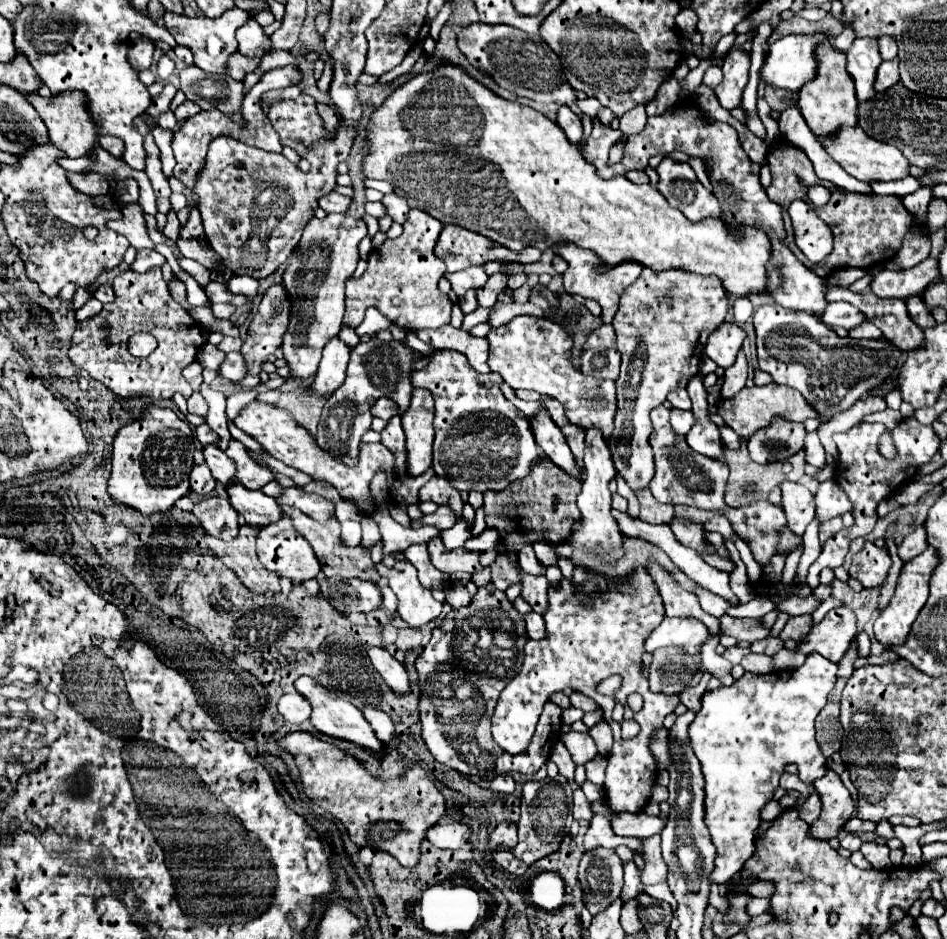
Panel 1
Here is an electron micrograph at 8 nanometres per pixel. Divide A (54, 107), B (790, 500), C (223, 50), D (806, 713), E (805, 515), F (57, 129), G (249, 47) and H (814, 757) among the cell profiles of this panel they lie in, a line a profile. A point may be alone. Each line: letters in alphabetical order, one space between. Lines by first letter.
A F
B E
C
D H
G

